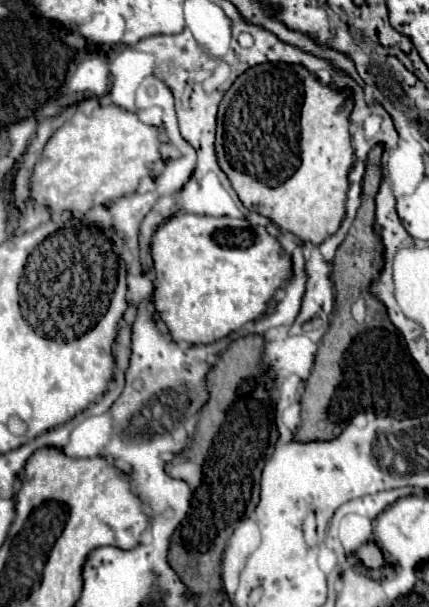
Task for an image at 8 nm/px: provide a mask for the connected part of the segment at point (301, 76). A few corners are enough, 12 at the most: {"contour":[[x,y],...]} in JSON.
{"contour":[[295,64],[219,104],[243,206],[303,244],[345,216],[353,104]]}

